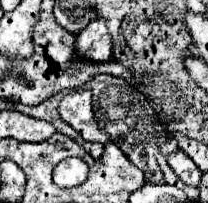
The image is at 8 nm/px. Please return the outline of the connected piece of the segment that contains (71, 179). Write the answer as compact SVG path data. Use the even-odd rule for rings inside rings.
M64 159L54 169L54 183L58 187L76 187L88 177L88 165L82 159Z

